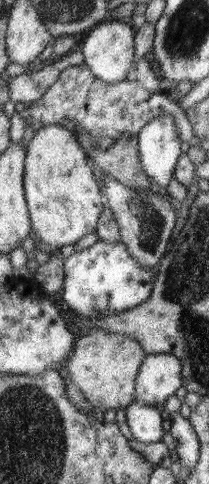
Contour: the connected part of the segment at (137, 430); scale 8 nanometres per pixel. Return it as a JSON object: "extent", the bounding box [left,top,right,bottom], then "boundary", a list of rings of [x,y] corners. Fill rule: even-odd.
{"extent":[126,402,163,443],"boundary":[[[131,402],[126,407],[127,423],[132,437],[143,443],[155,443],[161,441],[163,432],[163,418],[161,412],[155,407]]]}

